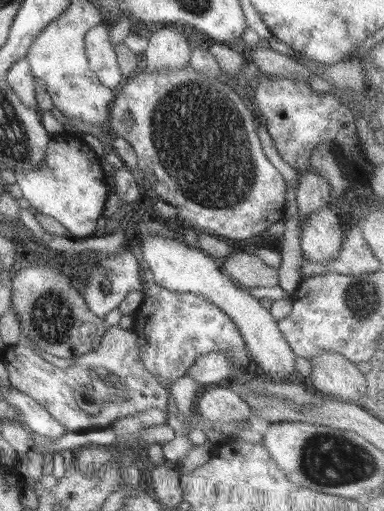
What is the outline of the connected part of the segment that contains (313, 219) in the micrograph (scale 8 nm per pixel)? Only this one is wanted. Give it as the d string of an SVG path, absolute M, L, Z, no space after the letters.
M320 208L304 217L299 243L303 256L310 257L310 260L326 264L338 257L344 234L333 208Z

